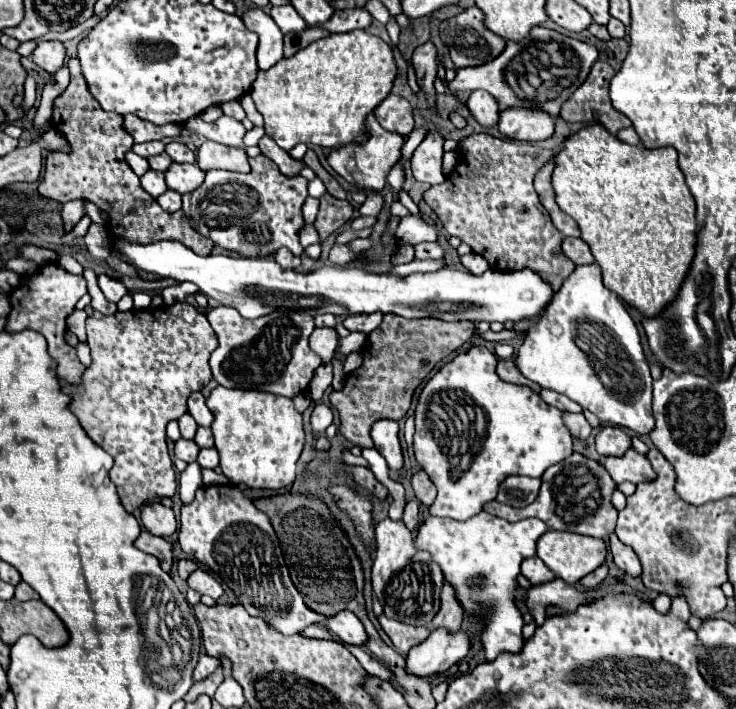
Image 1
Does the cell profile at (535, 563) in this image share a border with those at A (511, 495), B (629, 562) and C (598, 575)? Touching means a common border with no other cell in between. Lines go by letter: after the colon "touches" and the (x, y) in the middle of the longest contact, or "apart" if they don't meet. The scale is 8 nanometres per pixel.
A: apart
B: apart
C: apart

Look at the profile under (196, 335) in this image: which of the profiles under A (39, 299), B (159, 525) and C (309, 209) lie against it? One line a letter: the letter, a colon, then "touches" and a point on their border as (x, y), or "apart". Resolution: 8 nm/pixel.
A: touches (79, 378)
B: touches (150, 503)
C: apart

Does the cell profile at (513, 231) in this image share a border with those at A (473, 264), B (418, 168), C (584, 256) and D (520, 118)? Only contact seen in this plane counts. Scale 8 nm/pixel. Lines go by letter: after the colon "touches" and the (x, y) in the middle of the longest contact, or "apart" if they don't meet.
A: touches (483, 257)
B: touches (440, 183)
C: touches (565, 254)
D: touches (520, 142)

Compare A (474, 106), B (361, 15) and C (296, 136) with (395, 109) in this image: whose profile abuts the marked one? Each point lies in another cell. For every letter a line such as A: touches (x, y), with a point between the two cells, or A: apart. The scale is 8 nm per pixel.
A: apart
B: apart
C: touches (381, 102)

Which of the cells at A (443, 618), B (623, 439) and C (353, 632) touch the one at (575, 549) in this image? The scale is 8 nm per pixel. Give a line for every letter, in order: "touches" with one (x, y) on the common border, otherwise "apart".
A: apart
B: apart
C: apart

